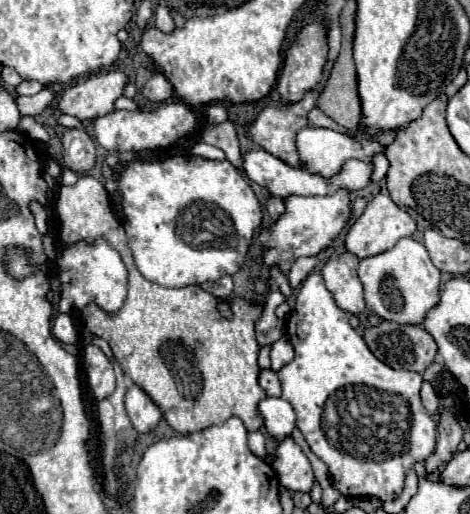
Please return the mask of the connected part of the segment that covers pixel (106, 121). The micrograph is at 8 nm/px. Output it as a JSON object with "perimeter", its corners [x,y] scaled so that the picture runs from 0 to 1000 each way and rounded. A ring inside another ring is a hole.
{"perimeter":[[[366,196],[345,200],[332,216],[319,220],[281,220],[281,216],[238,216],[221,228],[200,232],[204,274],[226,294],[311,294],[311,290],[353,290],[383,267],[413,255],[413,220],[400,204]]]}

